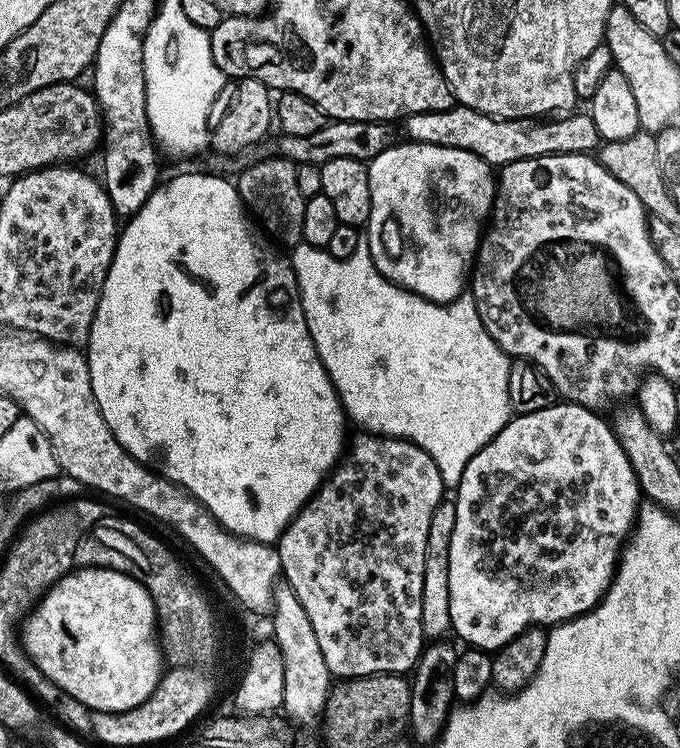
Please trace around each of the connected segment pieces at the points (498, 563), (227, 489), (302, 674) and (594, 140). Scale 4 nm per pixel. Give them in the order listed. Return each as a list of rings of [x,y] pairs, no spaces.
[[[557,402],[548,408],[533,412],[521,412],[513,415],[507,426],[482,450],[478,450],[478,454],[474,454],[470,462],[466,462],[466,470],[454,488],[456,517],[454,535],[450,537],[451,631],[457,632],[465,640],[465,645],[496,654],[500,648],[528,628],[565,624],[575,616],[586,614],[608,593],[608,587],[616,574],[618,557],[633,528],[636,527],[636,517],[642,507],[642,493],[638,478],[634,474],[634,466],[630,466],[630,458],[626,458],[626,450],[622,450],[620,440],[612,431],[611,423],[600,416],[603,415],[599,411],[567,402]]]
[[[184,172],[181,176],[174,177],[173,180],[167,180],[168,179],[165,179],[163,183],[152,191],[150,198],[146,198],[144,205],[125,223],[128,225],[126,225],[125,228],[123,225],[123,227],[119,229],[118,239],[116,241],[116,253],[110,262],[110,270],[106,274],[106,282],[102,286],[98,310],[94,314],[90,338],[86,345],[88,369],[90,370],[90,382],[94,390],[94,398],[102,410],[102,418],[106,422],[106,426],[110,426],[114,438],[118,438],[120,445],[122,445],[135,460],[141,462],[147,461],[149,459],[147,457],[148,452],[153,452],[153,454],[160,459],[158,468],[166,479],[174,481],[180,488],[185,488],[185,490],[228,532],[233,532],[236,536],[243,536],[245,540],[257,540],[263,544],[275,545],[277,541],[279,541],[280,535],[286,530],[288,523],[299,514],[305,502],[311,500],[312,496],[320,488],[320,485],[327,480],[328,473],[340,463],[346,451],[346,439],[344,440],[346,413],[344,407],[340,404],[340,399],[334,390],[334,386],[330,382],[330,378],[326,374],[326,370],[322,366],[322,362],[318,358],[314,342],[310,338],[310,330],[306,326],[306,318],[302,310],[300,291],[298,290],[296,275],[292,269],[292,261],[285,253],[284,256],[280,253],[283,251],[281,251],[271,239],[264,238],[264,241],[260,241],[261,233],[254,227],[253,217],[249,215],[244,203],[241,202],[240,193],[237,192],[235,183],[233,183],[231,179],[223,180],[220,176],[207,176],[204,172]]]
[[[287,582],[277,583],[272,592],[271,639],[275,640],[282,654],[282,664],[286,670],[286,690],[282,712],[285,712],[296,724],[312,724],[321,719],[327,706],[329,689],[334,684],[334,677],[326,666],[326,658],[322,658],[322,650],[318,647],[318,637],[314,635],[314,625],[306,615],[302,602],[298,602],[298,594]]]
[[[453,106],[446,110],[419,112],[413,116],[406,116],[403,117],[402,123],[404,132],[408,135],[405,137],[409,141],[466,150],[470,154],[478,154],[478,158],[482,158],[487,164],[503,166],[526,158],[563,152],[591,153],[601,143],[601,138],[591,115],[587,111],[580,111],[576,110],[545,122],[540,118],[499,120],[497,116],[487,116],[473,108]]]

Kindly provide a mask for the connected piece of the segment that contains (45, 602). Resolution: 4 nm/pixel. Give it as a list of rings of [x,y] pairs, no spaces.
[[[81,568],[75,570],[56,581],[41,600],[35,601],[34,607],[22,621],[22,632],[24,628],[23,651],[42,670],[42,674],[50,682],[54,682],[59,688],[72,697],[77,705],[83,706],[92,712],[125,712],[131,708],[137,708],[142,702],[146,702],[154,694],[154,690],[160,684],[162,667],[162,645],[158,639],[158,621],[156,618],[156,607],[150,598],[150,594],[134,578],[122,574],[118,570],[109,568]]]

